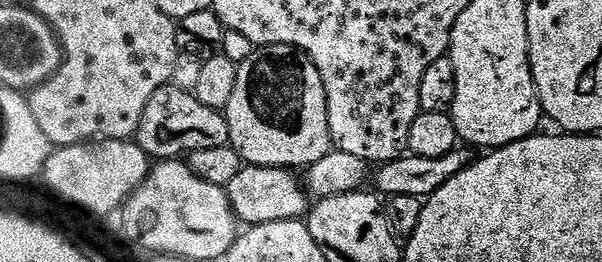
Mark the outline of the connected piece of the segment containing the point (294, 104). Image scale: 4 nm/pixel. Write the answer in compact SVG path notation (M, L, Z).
M260 47L240 63L237 86L233 88L233 98L229 101L225 114L229 121L230 146L243 158L244 164L253 167L306 169L321 161L321 157L325 157L333 149L321 73L317 73L317 65L313 65L310 57L296 47Z

